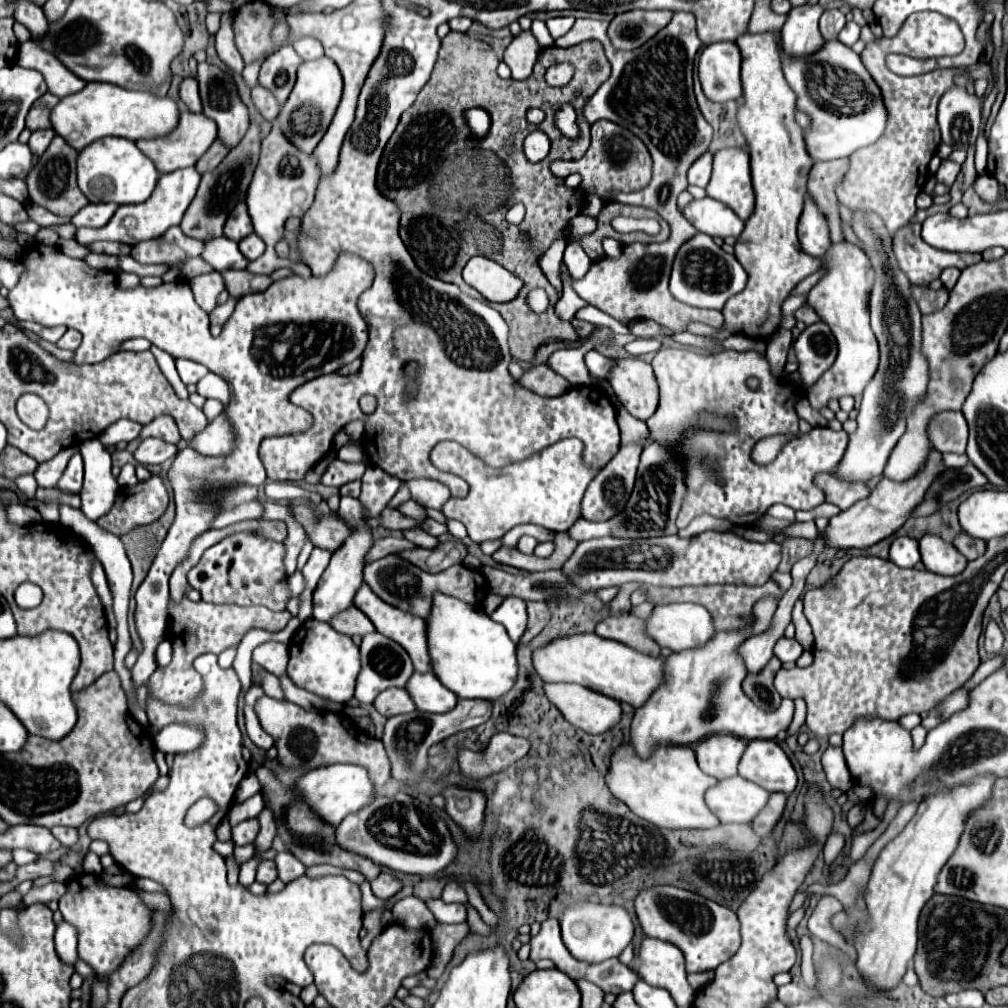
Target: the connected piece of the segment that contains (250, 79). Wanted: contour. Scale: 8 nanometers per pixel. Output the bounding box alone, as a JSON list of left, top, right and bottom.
[243,61,261,89]

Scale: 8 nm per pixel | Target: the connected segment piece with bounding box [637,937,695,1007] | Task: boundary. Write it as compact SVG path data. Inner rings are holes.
M643 939L641 941L641 947L639 947L639 959L641 959L641 965L637 969L639 977L653 985L653 987L661 987L661 989L667 989L673 997L673 1001L677 1003L677 1007L689 1007L693 1005L693 999L695 999L695 991L691 989L691 985L687 983L687 973L685 973L685 959L683 959L683 953L671 945L671 943L663 943L659 939Z

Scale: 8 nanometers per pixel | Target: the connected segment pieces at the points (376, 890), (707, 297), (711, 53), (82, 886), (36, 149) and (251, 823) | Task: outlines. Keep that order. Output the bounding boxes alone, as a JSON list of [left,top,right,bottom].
[[371,871,401,897],[669,233,747,309],[699,41,743,103],[59,873,151,979],[29,129,55,157],[233,819,259,845]]

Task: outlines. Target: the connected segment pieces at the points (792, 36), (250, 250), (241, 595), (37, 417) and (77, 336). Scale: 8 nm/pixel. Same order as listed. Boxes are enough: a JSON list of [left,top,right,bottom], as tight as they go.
[[781,5,825,57],[239,233,265,261],[187,533,291,611],[17,393,49,429],[57,329,81,351]]

